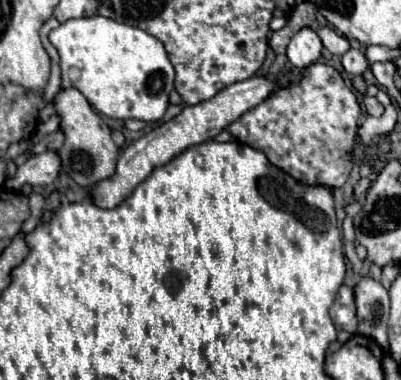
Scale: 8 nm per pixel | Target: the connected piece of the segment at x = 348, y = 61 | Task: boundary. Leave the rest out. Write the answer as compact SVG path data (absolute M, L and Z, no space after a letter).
M351 47L343 57L341 57L341 65L347 73L351 73L353 77L361 77L367 69L369 69L369 63L363 55L363 51L359 47Z

